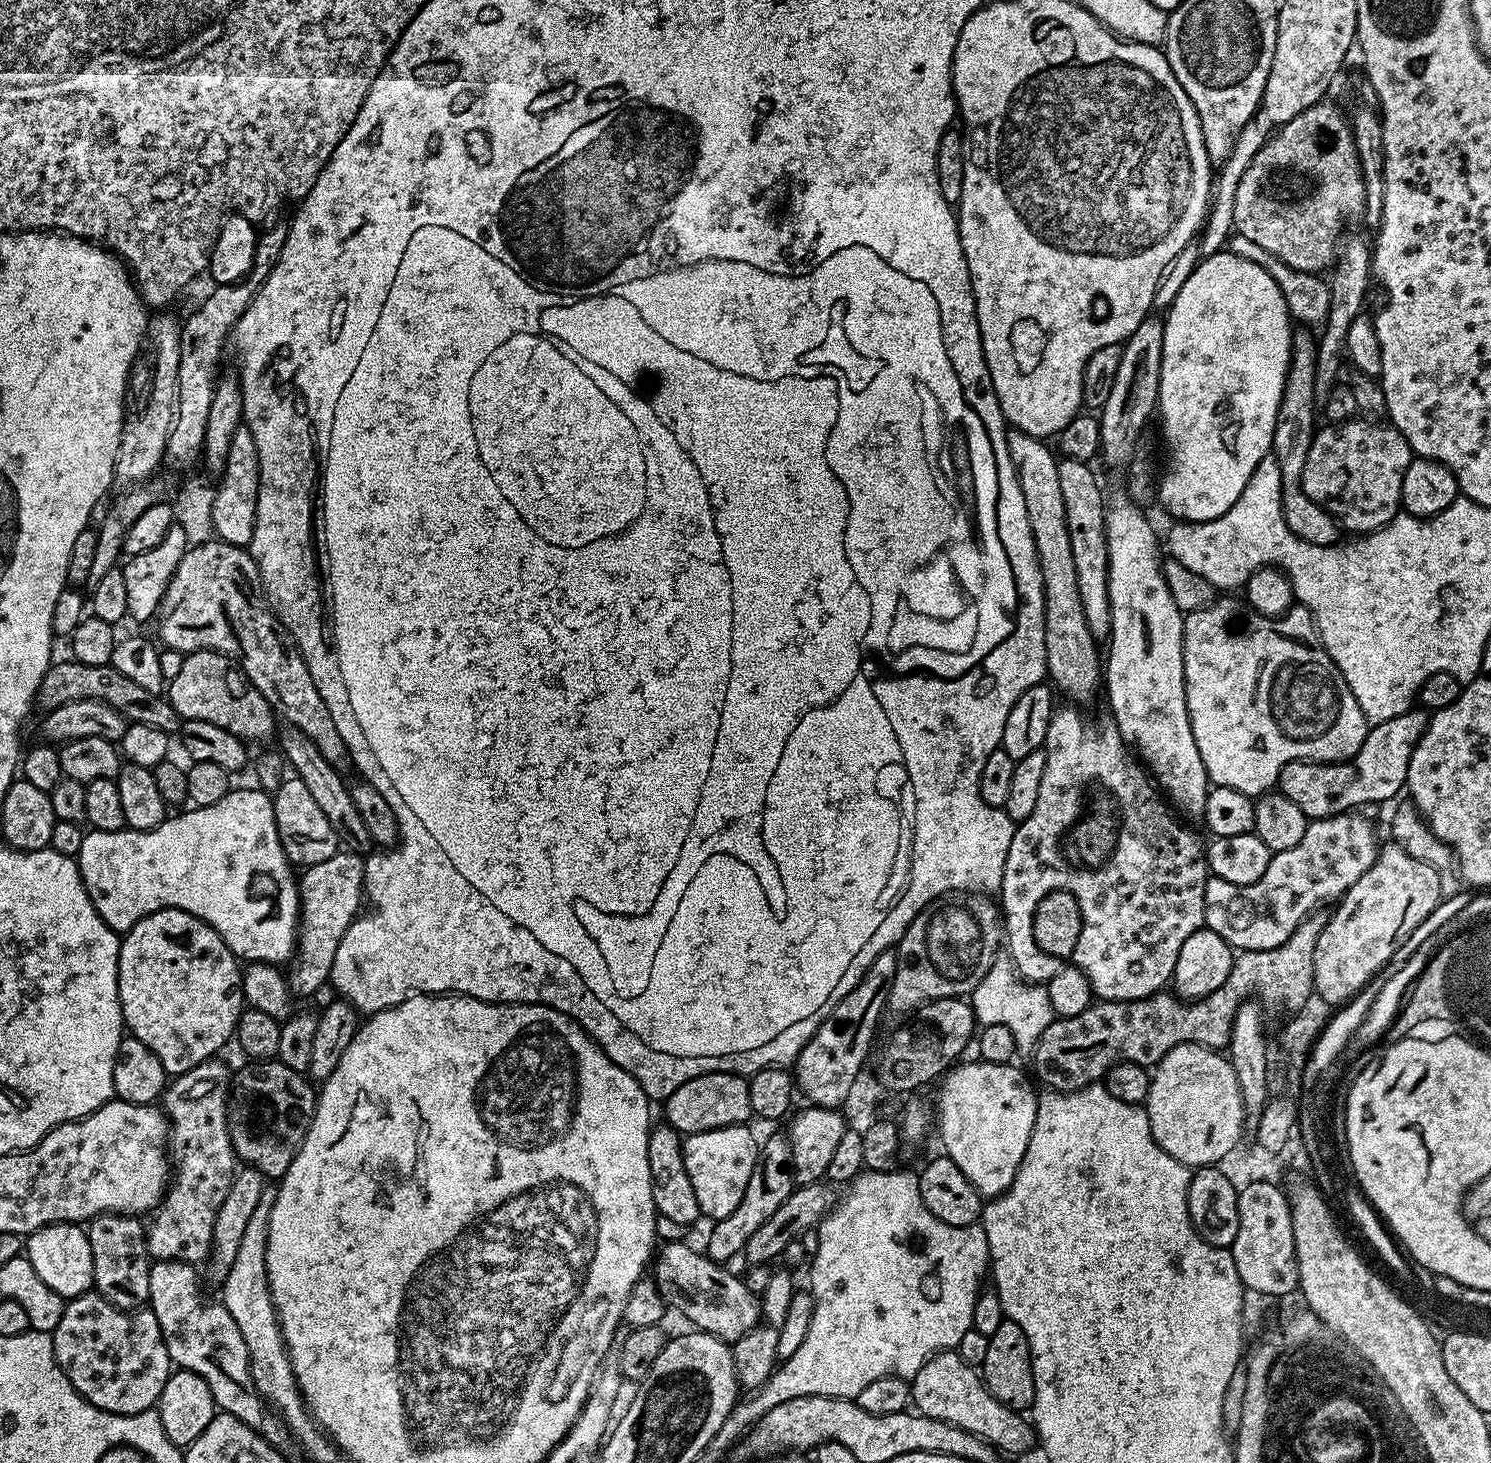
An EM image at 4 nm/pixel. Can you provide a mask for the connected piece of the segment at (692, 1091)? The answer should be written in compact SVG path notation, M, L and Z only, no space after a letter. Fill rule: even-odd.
M707 1072L698 1078L690 1078L690 1082L682 1082L682 1086L663 1101L662 1108L668 1119L665 1120L667 1125L689 1136L735 1124L747 1125L753 1119L750 1086L747 1079L737 1072Z

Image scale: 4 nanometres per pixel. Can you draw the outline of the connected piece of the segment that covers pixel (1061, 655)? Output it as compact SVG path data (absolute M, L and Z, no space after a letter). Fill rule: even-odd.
M1015 430L1008 432L1008 453L1016 471L1016 477L1026 498L1026 514L1030 518L1030 530L1036 547L1036 557L1040 563L1042 586L1044 587L1044 637L1046 638L1047 675L1052 676L1051 683L1061 688L1068 696L1090 696L1096 687L1102 684L1102 652L1098 642L1086 626L1086 614L1082 610L1082 601L1078 595L1078 578L1074 571L1074 558L1070 551L1070 534L1066 534L1066 505L1062 502L1062 489L1058 482L1058 456L1047 448L1045 441L1038 436Z

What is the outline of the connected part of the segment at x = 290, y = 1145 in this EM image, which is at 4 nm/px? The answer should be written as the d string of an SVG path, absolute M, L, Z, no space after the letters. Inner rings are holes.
M256 1062L252 1068L244 1068L234 1080L228 1105L228 1129L232 1145L236 1151L237 1161L249 1168L257 1168L266 1178L279 1178L290 1170L290 1162L298 1154L302 1142L306 1138L308 1128L316 1113L317 1089L310 1083L309 1077L302 1072L290 1070L290 1066L279 1062Z

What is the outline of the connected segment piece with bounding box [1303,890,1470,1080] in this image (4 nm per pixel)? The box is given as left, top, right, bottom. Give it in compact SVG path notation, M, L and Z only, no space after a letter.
M1457 890L1453 896L1441 899L1433 912L1428 915L1426 919L1424 919L1424 921L1422 921L1422 923L1420 923L1418 927L1416 927L1415 930L1403 940L1403 942L1401 942L1398 946L1398 950L1394 950L1394 954L1390 954L1388 961L1369 978L1368 983L1365 984L1364 987L1348 1001L1348 1003L1339 1005L1339 1007L1333 1011L1331 1020L1328 1021L1328 1024L1322 1030L1316 1043L1311 1049L1308 1063L1304 1070L1304 1080L1314 1079L1315 1075L1318 1074L1318 1070L1325 1069L1326 1066L1330 1065L1330 1062L1339 1058L1340 1052L1347 1046L1348 1039L1350 1039L1354 1032L1358 1030L1358 1026L1360 1026L1362 1020L1366 1018L1367 1011L1370 1010L1371 1003L1374 1002L1374 998L1377 997L1382 986L1384 986L1394 974L1398 973L1398 970L1401 970L1402 966L1406 966L1406 962L1410 959L1410 954L1414 953L1414 950L1416 950L1431 933L1440 929L1441 925L1448 922L1449 919L1462 908L1462 906L1466 906L1469 899L1469 893L1464 893L1464 890Z

